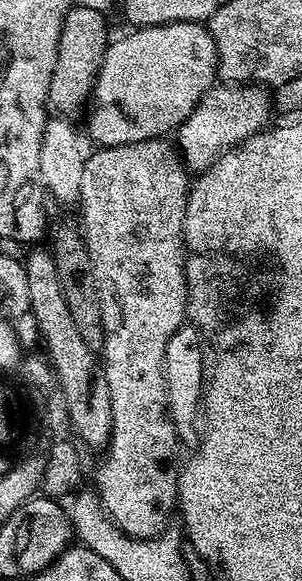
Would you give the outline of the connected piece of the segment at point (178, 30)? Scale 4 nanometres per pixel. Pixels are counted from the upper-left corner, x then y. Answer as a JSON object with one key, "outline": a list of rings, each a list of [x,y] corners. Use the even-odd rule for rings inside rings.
{"outline":[[[155,23],[152,25],[141,25],[130,35],[125,35],[122,39],[114,38],[109,44],[109,48],[105,50],[105,56],[101,62],[101,68],[97,74],[96,81],[93,82],[93,94],[91,96],[91,106],[89,111],[89,135],[88,138],[94,139],[97,147],[114,147],[115,145],[127,145],[128,143],[138,143],[139,141],[147,141],[148,139],[159,139],[176,132],[181,122],[191,114],[195,109],[195,105],[199,105],[199,101],[208,93],[210,87],[214,86],[215,80],[218,78],[217,73],[217,50],[215,49],[215,41],[211,37],[208,26],[205,23]]]}

